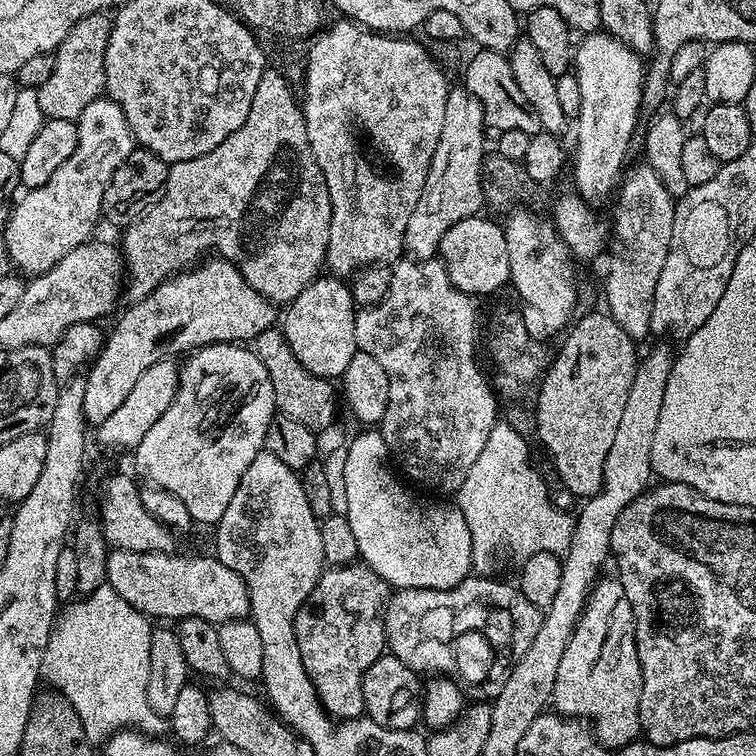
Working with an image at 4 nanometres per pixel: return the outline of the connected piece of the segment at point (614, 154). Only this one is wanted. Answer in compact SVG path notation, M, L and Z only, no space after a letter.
M603 30L585 35L581 40L584 41L581 44L579 41L574 48L574 71L582 89L582 110L574 117L576 169L572 176L580 199L595 202L613 195L625 169L624 158L636 132L636 115L642 112L640 99L646 64L641 53Z

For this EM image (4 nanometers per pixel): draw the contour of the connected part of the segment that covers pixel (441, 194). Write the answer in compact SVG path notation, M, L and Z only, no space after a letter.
M452 86L448 89L446 98L446 118L442 118L442 134L438 138L438 146L434 150L434 158L427 164L426 186L422 186L422 198L414 206L414 214L410 214L410 222L406 222L406 234L404 235L404 251L411 259L430 260L440 251L442 234L454 226L454 222L462 222L462 218L470 218L477 215L485 207L484 187L482 186L482 166L486 149L484 149L484 111L463 86Z

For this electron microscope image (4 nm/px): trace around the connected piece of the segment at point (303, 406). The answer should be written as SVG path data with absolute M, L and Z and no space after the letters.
M273 326L263 331L254 341L254 351L270 376L276 408L281 415L301 422L317 434L323 433L322 430L333 424L336 418L336 398L338 402L337 391L335 394L333 388L335 385L318 375L310 374L298 362L281 329Z

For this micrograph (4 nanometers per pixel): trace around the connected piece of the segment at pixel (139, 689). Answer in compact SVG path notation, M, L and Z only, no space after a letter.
M107 582L88 596L73 599L59 609L40 667L42 680L72 704L89 742L107 742L115 732L125 730L139 730L153 738L169 735L169 721L159 716L150 706L150 698L146 698L146 686L150 682L150 638L154 631L153 625L148 624L151 624L149 617L134 610Z

